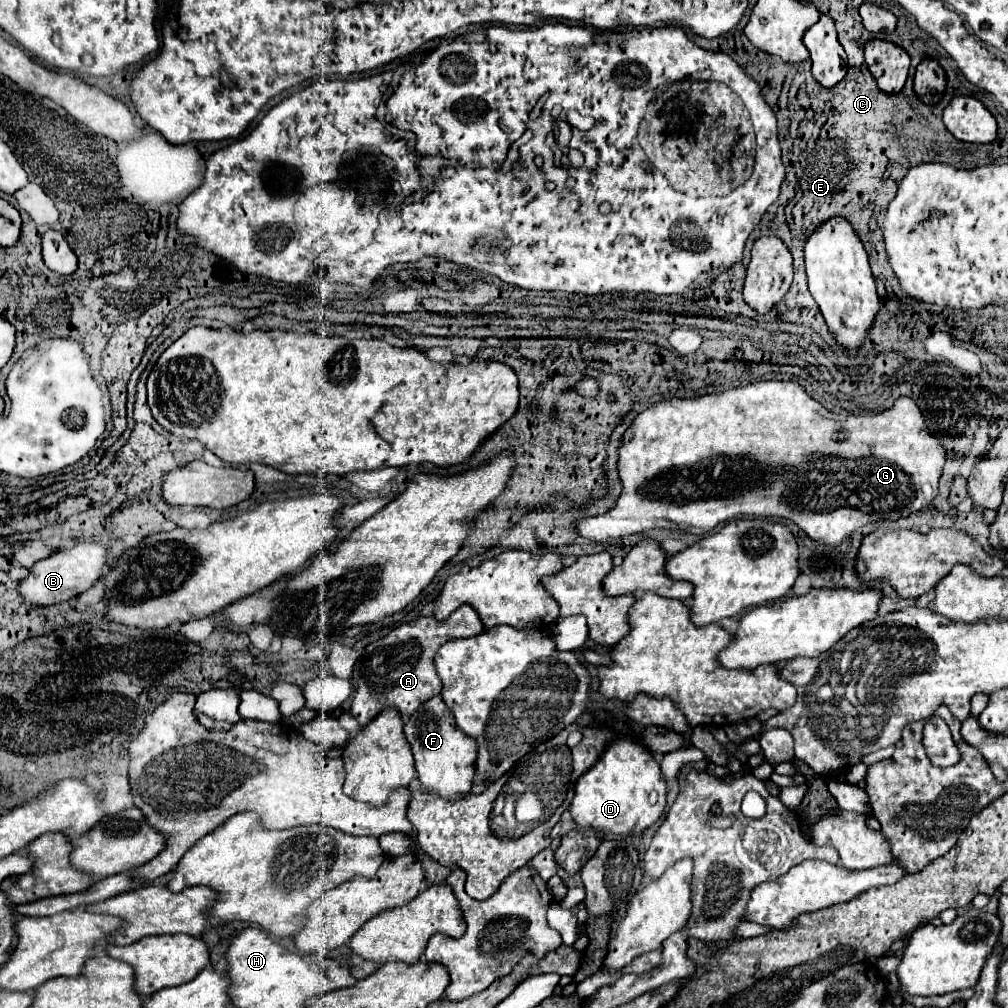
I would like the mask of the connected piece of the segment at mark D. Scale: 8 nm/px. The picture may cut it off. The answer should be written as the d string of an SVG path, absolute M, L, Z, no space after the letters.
M617 738L607 744L593 768L579 776L569 810L573 820L583 828L593 826L603 834L641 834L661 818L665 796L667 784L653 754L639 742Z

